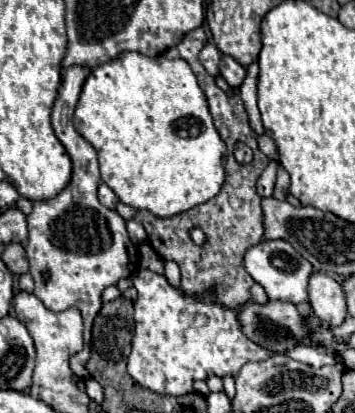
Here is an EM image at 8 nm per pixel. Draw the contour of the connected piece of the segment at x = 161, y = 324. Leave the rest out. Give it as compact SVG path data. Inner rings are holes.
M141 269L133 275L137 287L137 301L135 301L135 335L133 335L133 349L129 355L127 371L129 375L147 389L165 395L185 395L193 391L195 379L207 379L209 375L237 375L237 371L249 361L263 361L271 357L271 351L257 347L253 341L245 339L241 327L237 323L237 309L221 307L213 295L209 297L189 297L181 289L173 289L163 275L157 275L149 269Z

